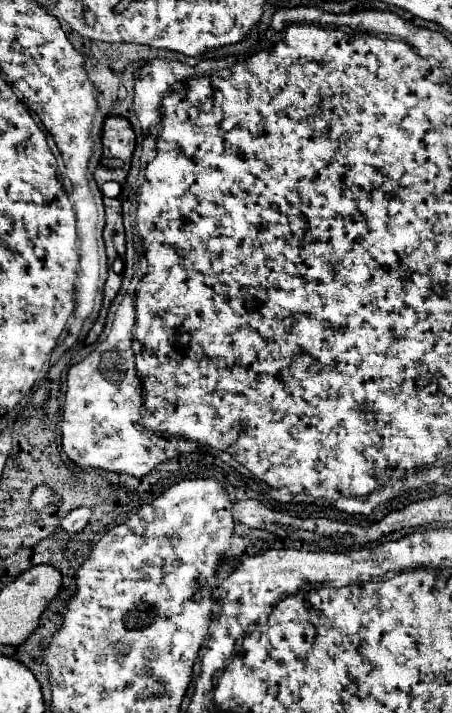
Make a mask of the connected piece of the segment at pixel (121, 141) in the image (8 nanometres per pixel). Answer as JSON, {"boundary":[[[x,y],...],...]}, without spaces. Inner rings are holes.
{"boundary":[[[107,116],[103,122],[103,154],[109,158],[121,158],[125,166],[131,162],[131,154],[135,150],[135,132],[127,118]]]}

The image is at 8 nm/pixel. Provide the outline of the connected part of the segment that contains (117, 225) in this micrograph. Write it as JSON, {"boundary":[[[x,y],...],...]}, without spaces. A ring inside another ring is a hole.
{"boundary":[[[105,198],[105,212],[107,212],[107,224],[105,224],[105,248],[107,258],[113,262],[115,258],[125,256],[125,232],[123,232],[123,220],[121,220],[121,198]]]}

